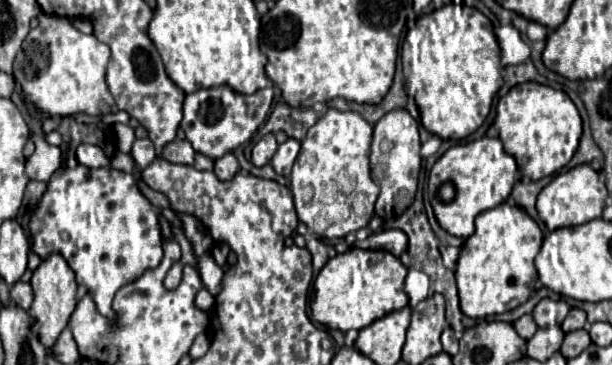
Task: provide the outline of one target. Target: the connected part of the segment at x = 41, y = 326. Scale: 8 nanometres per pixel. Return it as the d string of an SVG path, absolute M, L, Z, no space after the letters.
M57 252L49 254L47 258L41 260L41 264L33 270L31 286L35 292L33 304L29 308L29 314L37 320L33 326L33 334L43 342L43 346L51 348L53 340L61 334L61 330L67 326L69 316L73 314L73 308L77 304L77 282L75 282L75 272L69 268L65 258Z

